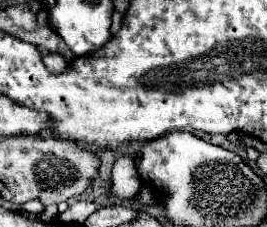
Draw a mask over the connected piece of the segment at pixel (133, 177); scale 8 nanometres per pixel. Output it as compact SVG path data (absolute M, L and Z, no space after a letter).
M129 156L117 158L117 162L113 164L111 182L113 182L113 192L119 198L133 198L133 196L137 196L141 184L137 180L137 170L133 168L133 158L129 158Z

